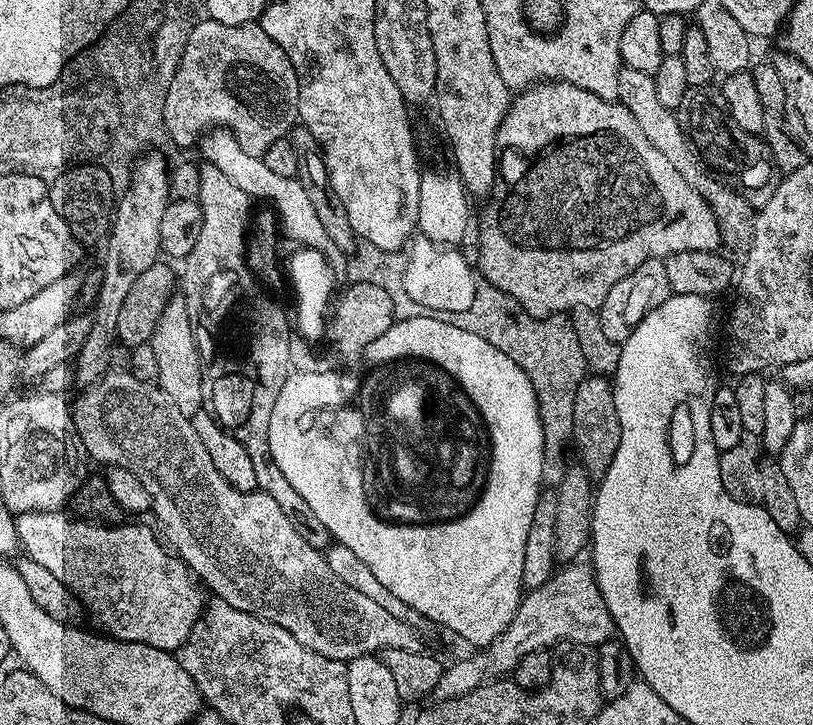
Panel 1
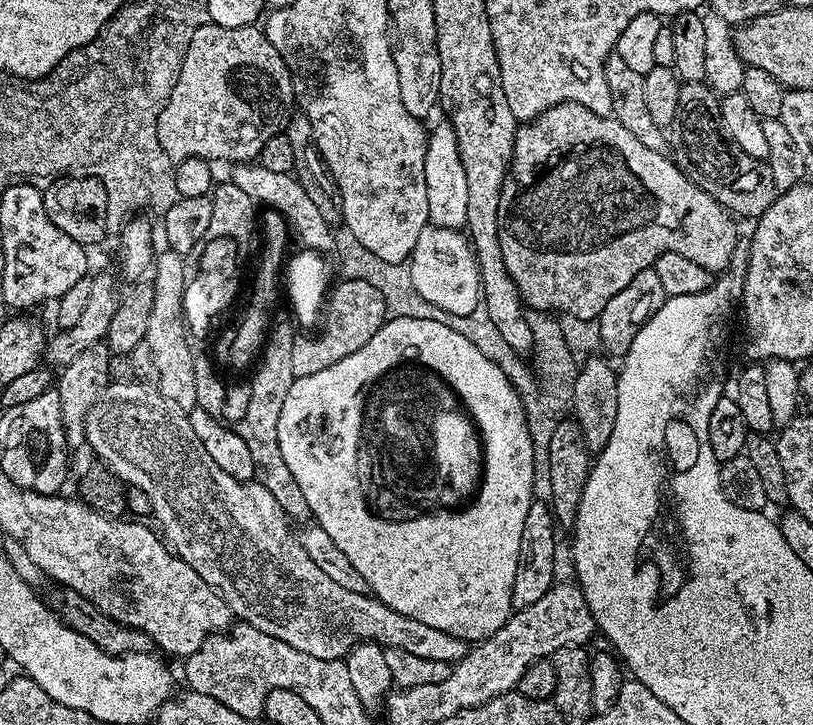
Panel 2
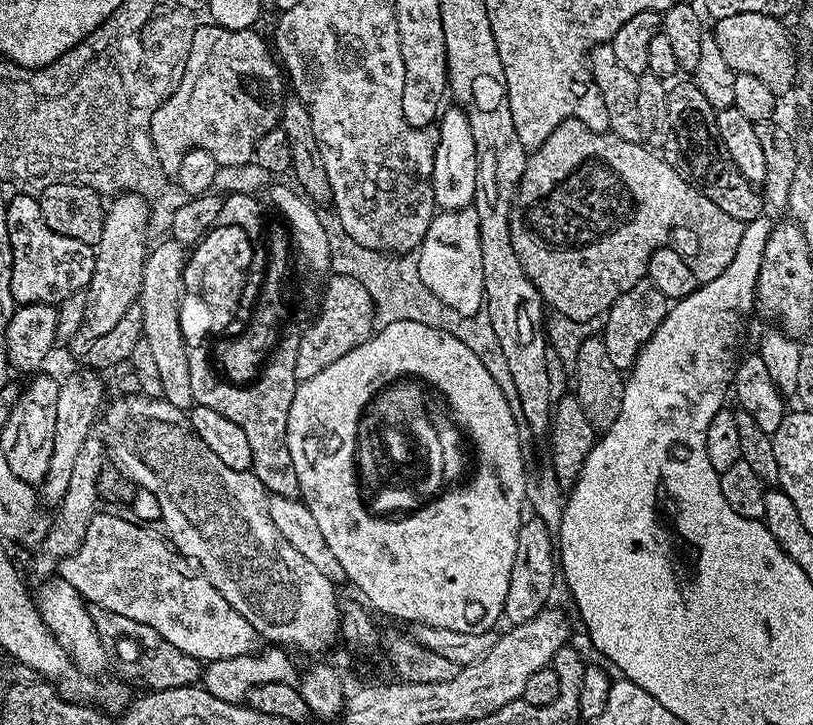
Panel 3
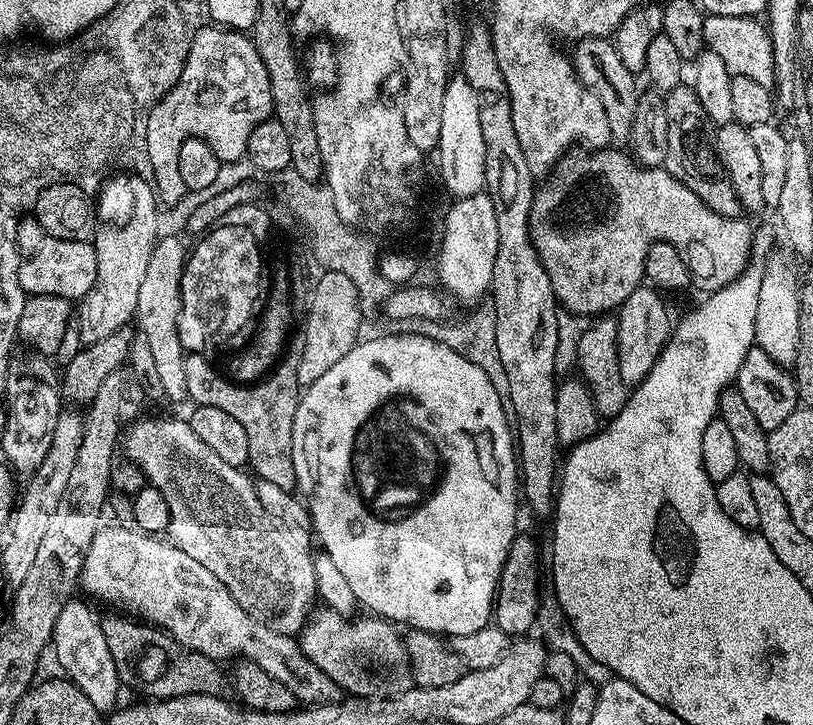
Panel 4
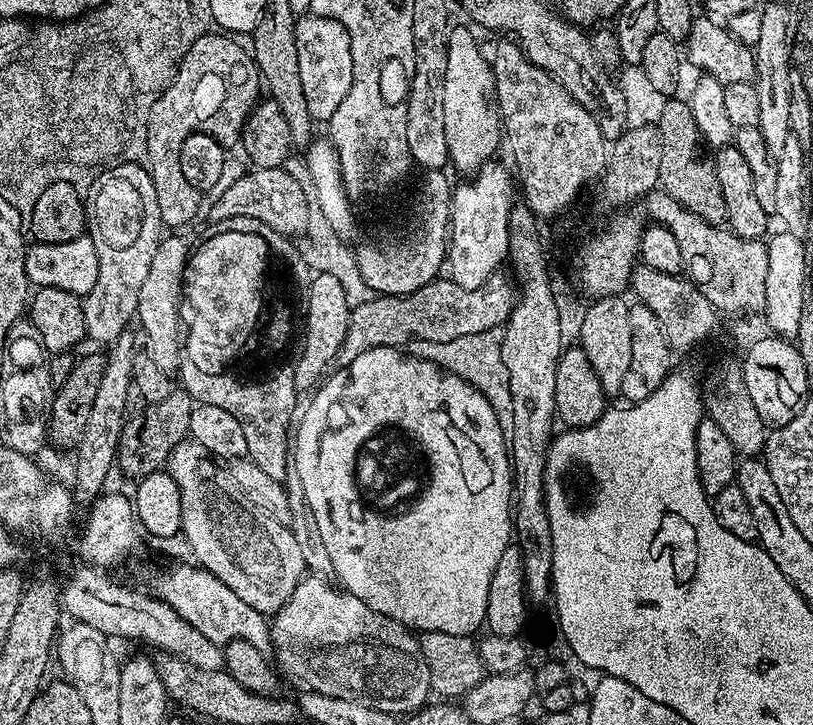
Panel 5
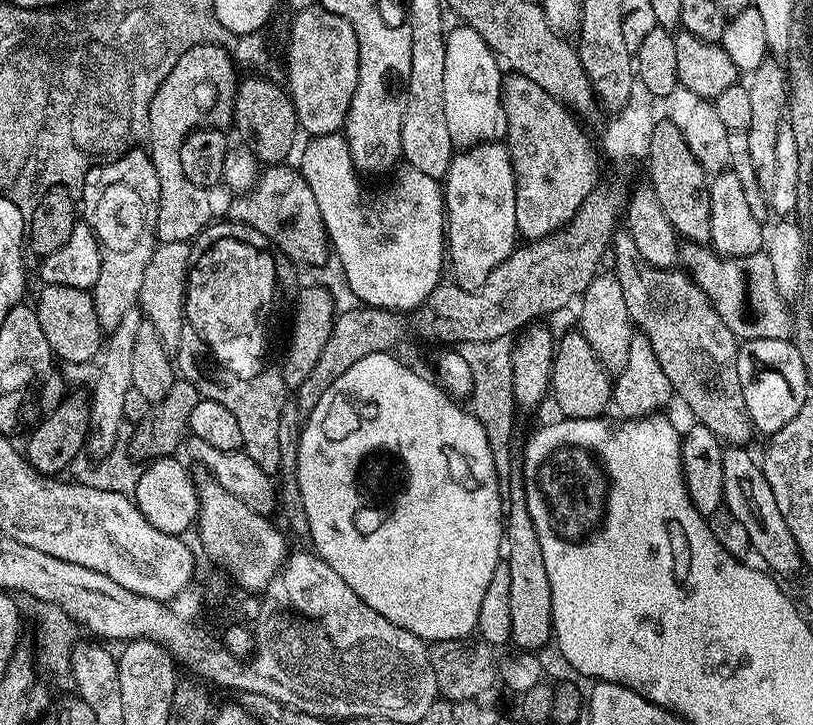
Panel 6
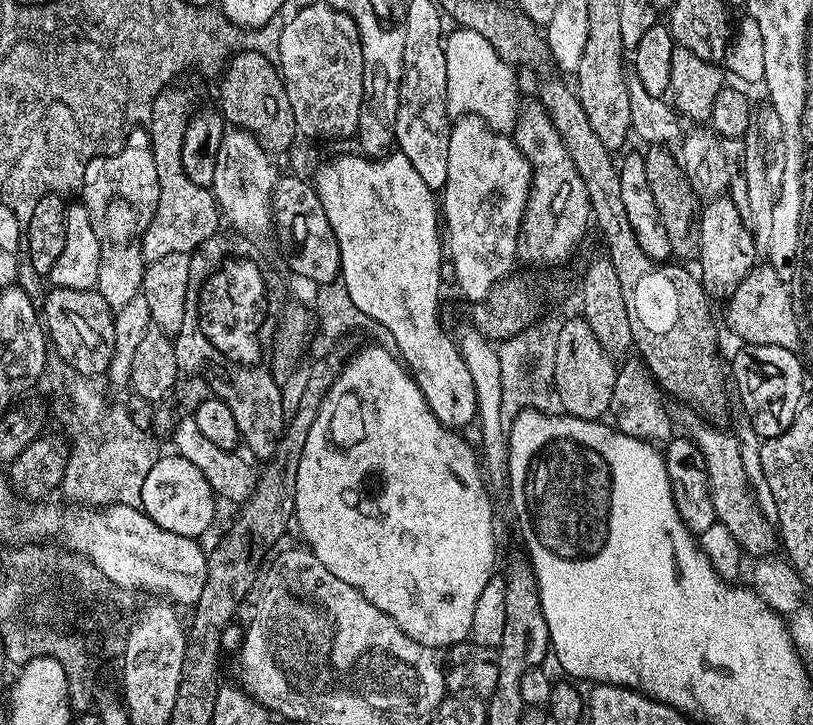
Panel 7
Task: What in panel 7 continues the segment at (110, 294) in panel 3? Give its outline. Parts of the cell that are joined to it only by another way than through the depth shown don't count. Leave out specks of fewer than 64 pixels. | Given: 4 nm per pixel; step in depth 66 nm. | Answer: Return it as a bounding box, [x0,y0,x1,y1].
[82,127,158,310]

